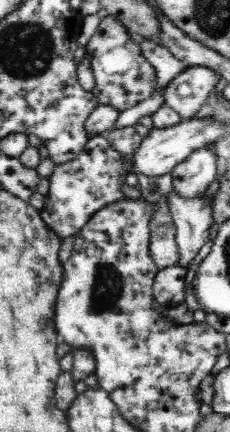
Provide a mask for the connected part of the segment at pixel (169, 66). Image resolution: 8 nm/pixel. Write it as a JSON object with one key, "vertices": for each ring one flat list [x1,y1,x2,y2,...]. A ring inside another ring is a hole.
{"vertices":[[132,34,132,37,141,46,142,54,146,57,146,60,154,67,156,72,155,91,163,92,174,80,174,77,178,77,184,72,186,65,160,42,142,39,142,37,134,34]]}

